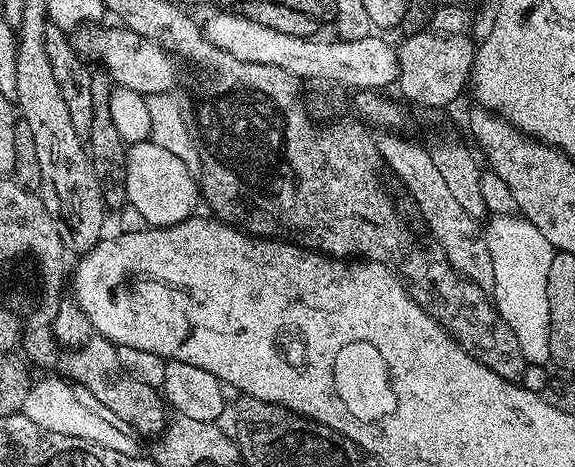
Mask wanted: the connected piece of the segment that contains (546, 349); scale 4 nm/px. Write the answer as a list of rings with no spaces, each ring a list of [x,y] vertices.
[[[516,213],[493,214],[488,227],[483,228],[484,240],[490,249],[490,257],[494,261],[494,285],[490,292],[496,304],[496,312],[510,325],[514,337],[518,337],[518,345],[522,348],[525,364],[544,365],[551,360],[550,353],[550,305],[548,304],[548,278],[550,277],[550,261],[554,249],[542,233],[529,219]]]

